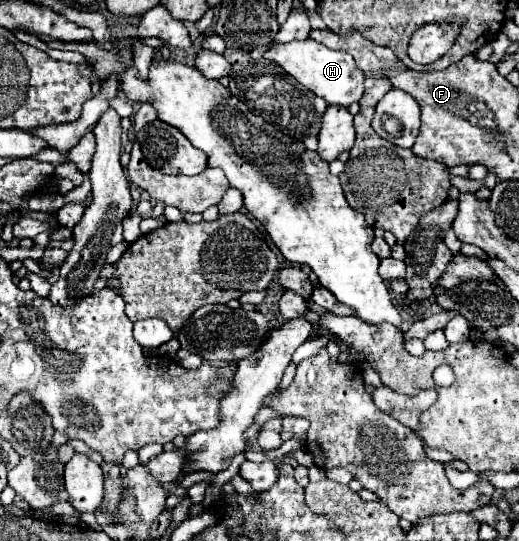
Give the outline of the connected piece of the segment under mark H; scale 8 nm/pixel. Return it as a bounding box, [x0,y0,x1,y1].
[264,39,364,107]

